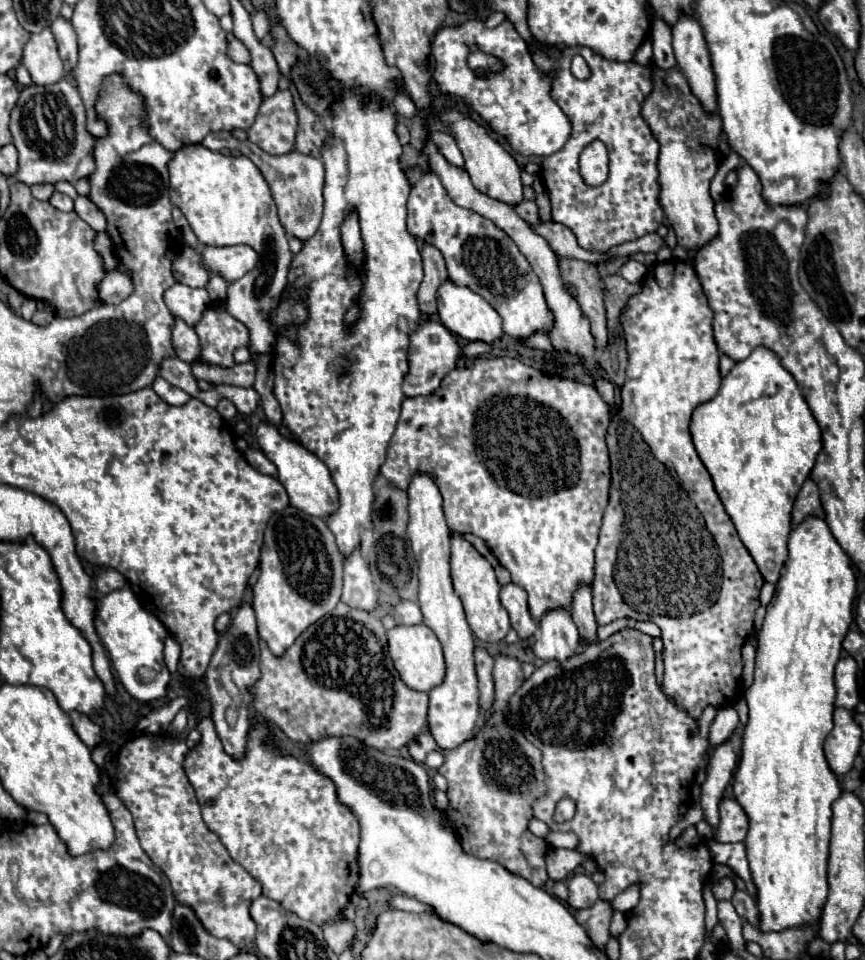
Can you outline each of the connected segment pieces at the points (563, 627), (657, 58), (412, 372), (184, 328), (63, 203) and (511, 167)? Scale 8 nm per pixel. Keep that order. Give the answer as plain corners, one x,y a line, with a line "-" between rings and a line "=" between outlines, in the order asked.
551,610
541,618
541,622
539,622
539,640
535,642
533,652
543,662
549,662
549,660
565,662
567,658
571,658
579,652
579,634
577,634
577,628
575,628
575,624
571,620
571,614
567,610
=
655,18
651,34
653,34
653,64
661,70
675,68
677,62
671,48
671,28
663,20
=
423,320
421,326
411,336
409,374
403,384
405,396
427,396
427,394
435,392
439,388
443,376
455,368
457,356
459,356
457,338
443,324
439,324
435,320
=
177,318
177,324
173,326
173,348
177,352
177,358
181,358
187,364
197,362
201,354
201,342
193,328
189,328
183,320
=
55,192
49,202
51,202
57,210
61,210
61,212
73,212
73,200
71,200
69,196
65,196
65,194
=
445,110
441,114
441,118
449,124
455,140
457,140
457,146
461,148
463,152
463,158
465,158
465,170
469,172
471,176
471,182
473,186
499,200
499,202
505,202
509,206
519,206
525,198
523,198
523,184
521,184
521,170
517,166
517,162
513,160
513,156
509,152
505,152
501,148
501,144
497,144
485,128
481,128
477,122
473,122
471,118
467,118
465,114
461,114
459,110

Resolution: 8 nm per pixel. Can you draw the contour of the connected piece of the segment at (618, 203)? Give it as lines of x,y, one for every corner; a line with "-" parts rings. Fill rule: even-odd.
533,42
529,44
529,52
543,74
553,72
549,94
565,112
573,128
567,144
559,152
543,158
539,172
551,200
551,220
567,226
577,236
579,246
593,252
609,252
613,246
655,232
665,222
657,180
659,142
641,116
641,106
655,86
653,70
633,60
605,60
585,46
559,48
555,44
-
549,48
557,48
561,56
549,56
-
575,54
581,54
591,70
591,76
585,80
575,78
569,70
-
595,140
601,140
609,152
609,176
601,186
585,184
579,174
579,154

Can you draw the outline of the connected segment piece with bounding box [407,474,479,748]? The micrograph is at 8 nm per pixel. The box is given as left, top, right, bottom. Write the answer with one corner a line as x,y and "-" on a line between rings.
415,474
409,494
409,542
419,564
419,606
425,624
443,646
447,674
443,684
429,692
429,730
441,748
455,748
473,736
479,716
479,688
473,664
473,634
467,624
463,604
453,590
449,576
449,528
441,510
441,494
427,474

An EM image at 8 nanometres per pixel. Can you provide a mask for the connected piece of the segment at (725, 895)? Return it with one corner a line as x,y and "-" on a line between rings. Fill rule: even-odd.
723,878
717,884
713,884
713,896
715,896
717,902
729,900
733,896
733,892
735,892
735,884
733,884
731,878

